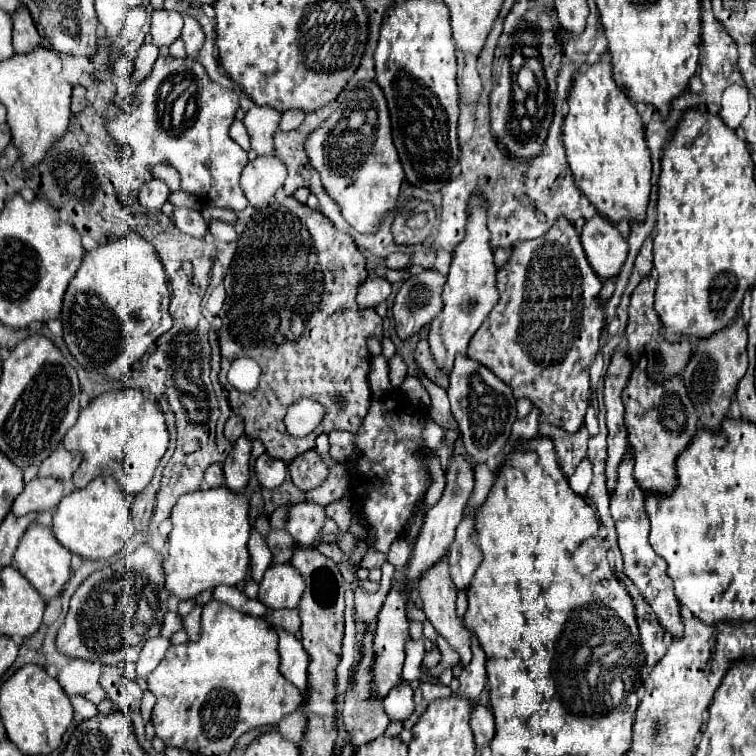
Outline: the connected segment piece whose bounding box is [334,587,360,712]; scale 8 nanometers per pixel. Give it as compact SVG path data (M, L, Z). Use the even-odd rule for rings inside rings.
M350 587L345 592L345 627L344 638L342 642L341 660L337 667L336 676L336 694L334 699L334 706L338 712L343 710L344 697L348 689L348 680L350 676L350 668L357 657L357 643L360 634L357 631L354 619L354 593Z

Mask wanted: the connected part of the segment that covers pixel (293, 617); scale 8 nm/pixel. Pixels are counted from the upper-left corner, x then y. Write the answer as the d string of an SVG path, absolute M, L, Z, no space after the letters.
M291 608L291 610L269 610L265 614L265 618L269 624L277 624L281 626L283 630L291 632L291 634L297 634L299 628L301 628L301 620L299 620L299 614L297 614L297 608Z

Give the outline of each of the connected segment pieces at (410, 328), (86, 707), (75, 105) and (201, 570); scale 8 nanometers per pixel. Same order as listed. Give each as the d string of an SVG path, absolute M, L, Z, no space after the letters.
M421 270L401 284L393 304L399 338L405 340L417 334L435 314L441 312L441 290L445 280L447 278L435 270Z
M71 696L71 704L73 704L77 720L89 720L97 716L97 706L91 704L85 696Z
M75 86L73 88L73 98L71 98L71 110L73 110L73 114L77 114L77 112L81 112L83 108L85 108L85 88L83 86Z
M225 486L211 488L211 490L197 490L191 494L185 494L177 500L171 522L173 530L169 534L169 552L163 562L165 570L165 590L171 596L177 596L179 600L191 600L203 590L211 590L217 586L237 586L245 580L247 566L249 566L249 552L247 552L247 540L251 532L249 524L249 502L243 494L235 494L227 490Z

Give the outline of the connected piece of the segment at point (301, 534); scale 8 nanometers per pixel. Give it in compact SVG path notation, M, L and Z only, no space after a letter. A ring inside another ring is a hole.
M299 502L297 506L293 506L291 516L289 516L289 524L287 524L287 532L301 544L311 546L313 540L321 534L323 526L327 522L327 514L325 508L321 506L313 506L309 502Z

